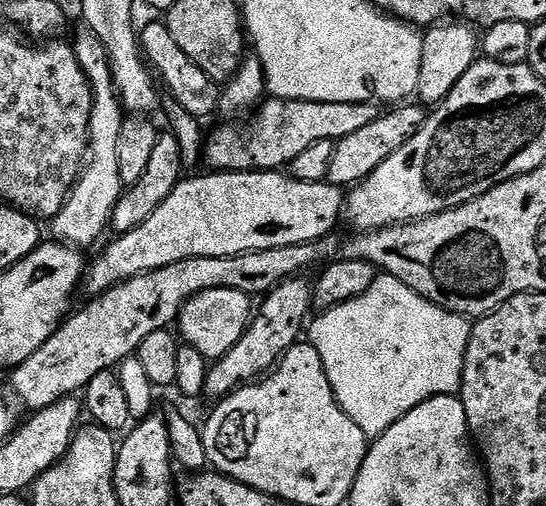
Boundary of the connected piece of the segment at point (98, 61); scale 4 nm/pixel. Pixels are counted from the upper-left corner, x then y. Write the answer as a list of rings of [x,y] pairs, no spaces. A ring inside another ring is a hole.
[[[89,34],[86,37],[86,40],[81,45],[77,44],[75,49],[79,66],[89,79],[90,90],[93,91],[87,163],[70,190],[65,205],[51,220],[52,239],[78,250],[85,250],[88,244],[95,243],[104,234],[105,228],[107,232],[110,227],[117,199],[123,191],[119,166],[119,138],[127,119],[127,113],[121,106],[121,97],[117,94],[117,87],[109,69],[109,61],[105,58],[105,47],[101,45],[97,36]]]

